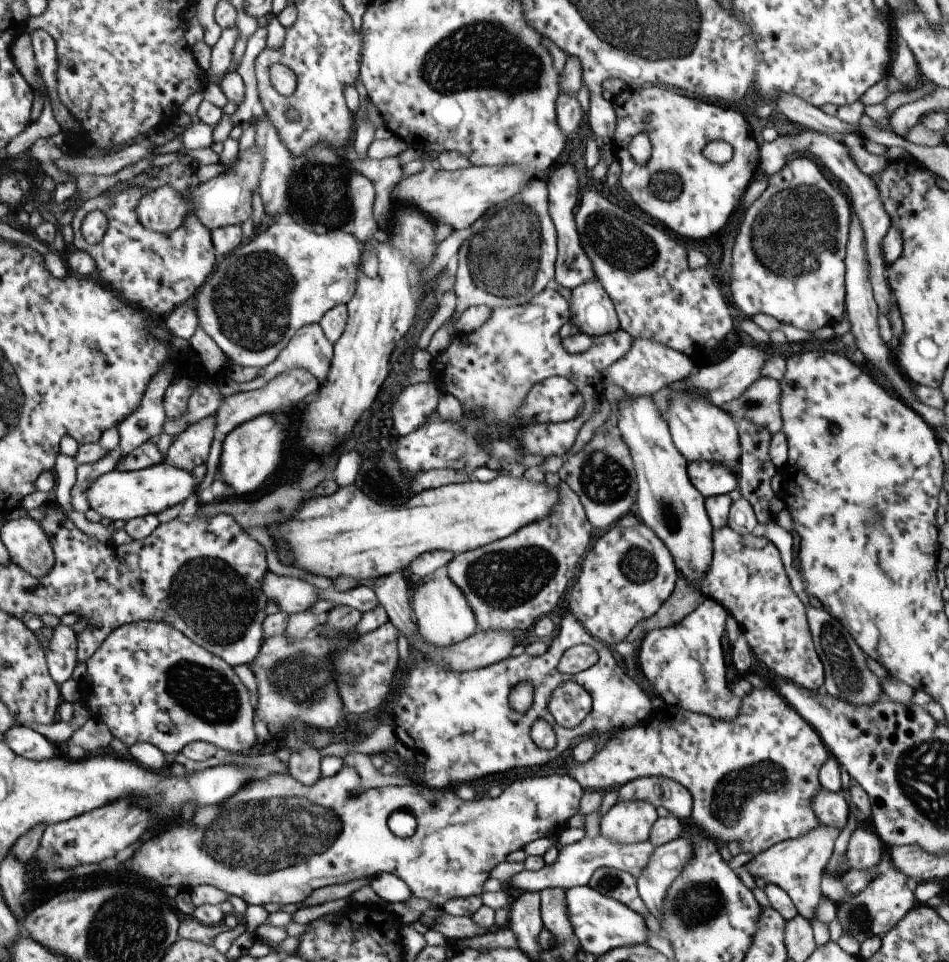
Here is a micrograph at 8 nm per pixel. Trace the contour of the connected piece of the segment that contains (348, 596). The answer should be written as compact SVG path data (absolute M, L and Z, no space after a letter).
M361 585L345 592L337 589L321 589L319 596L321 601L330 602L332 605L347 605L362 613L371 612L380 605L377 593L373 589Z

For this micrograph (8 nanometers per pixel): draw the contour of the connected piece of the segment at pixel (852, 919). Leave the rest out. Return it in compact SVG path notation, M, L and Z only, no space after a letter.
M887 857L877 866L878 875L857 894L847 897L836 907L836 917L843 933L852 936L859 944L871 937L881 937L892 929L916 905L913 891L905 885L906 876L895 870Z

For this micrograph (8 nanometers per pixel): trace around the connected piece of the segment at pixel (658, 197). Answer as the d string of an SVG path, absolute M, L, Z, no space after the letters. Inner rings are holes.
M649 83L623 90L618 95L611 95L609 102L614 110L614 119L617 120L610 145L613 157L621 168L618 182L627 190L631 200L647 216L651 216L653 220L657 220L659 224L663 224L681 238L705 240L711 234L721 232L759 168L759 146L744 115L735 112L730 106L718 107L681 92L675 94L665 88L659 88L659 85ZM639 132L647 135L651 145L649 160L643 166L635 164L627 153L627 144ZM713 141L725 141L732 146L732 157L729 162L718 165L702 155L703 147Z

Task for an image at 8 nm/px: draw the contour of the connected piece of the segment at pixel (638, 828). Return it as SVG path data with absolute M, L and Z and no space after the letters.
M617 801L599 820L598 834L611 842L630 845L648 840L649 829L657 818L655 807L645 801Z

